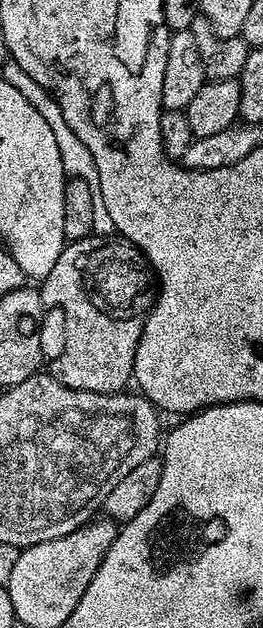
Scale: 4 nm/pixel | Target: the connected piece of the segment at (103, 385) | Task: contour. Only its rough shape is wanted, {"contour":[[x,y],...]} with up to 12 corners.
{"contour":[[101,237],[67,242],[38,287],[63,309],[67,353],[53,377],[117,394],[135,372],[139,322],[111,322],[84,298]]}

